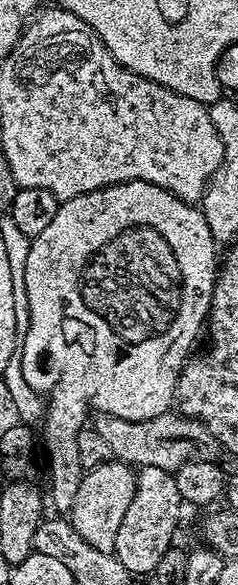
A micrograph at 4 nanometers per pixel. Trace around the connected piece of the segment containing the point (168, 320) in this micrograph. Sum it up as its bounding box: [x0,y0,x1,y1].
[19,180,219,514]

